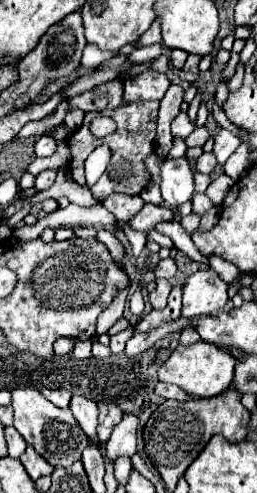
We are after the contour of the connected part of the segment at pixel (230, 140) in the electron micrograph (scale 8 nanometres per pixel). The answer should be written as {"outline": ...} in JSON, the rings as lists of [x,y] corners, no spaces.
{"outline":[[[219,130],[217,134],[215,134],[215,146],[213,146],[213,154],[217,156],[217,162],[219,164],[225,164],[227,162],[227,158],[235,152],[235,148],[241,144],[241,140],[233,134],[233,132],[229,132],[229,130]]]}

